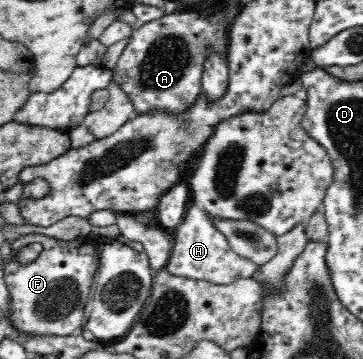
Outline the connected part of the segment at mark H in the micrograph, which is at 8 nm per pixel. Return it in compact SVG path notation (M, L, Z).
M196 204L188 207L182 222L170 234L173 249L165 269L171 275L188 280L204 280L210 284L233 284L236 280L253 278L259 267L253 260L236 254L227 236L216 228L213 218Z

